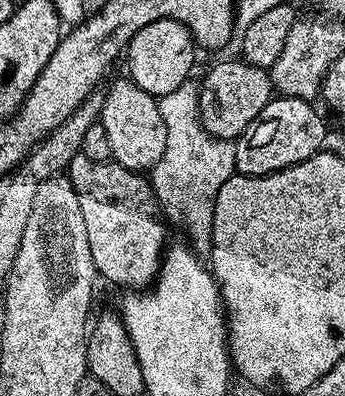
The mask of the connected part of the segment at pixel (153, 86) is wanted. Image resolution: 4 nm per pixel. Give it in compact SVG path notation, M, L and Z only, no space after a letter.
M167 17L148 23L140 30L140 35L135 35L130 40L124 50L125 60L130 60L129 80L134 81L136 87L148 91L148 95L153 97L168 95L168 91L176 91L180 83L191 80L194 52L196 52L194 37L184 23Z

